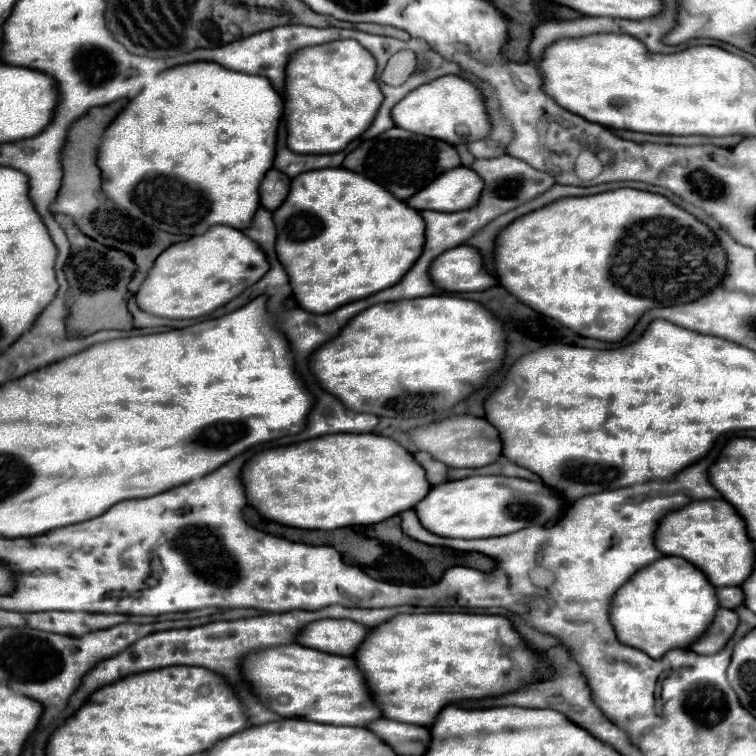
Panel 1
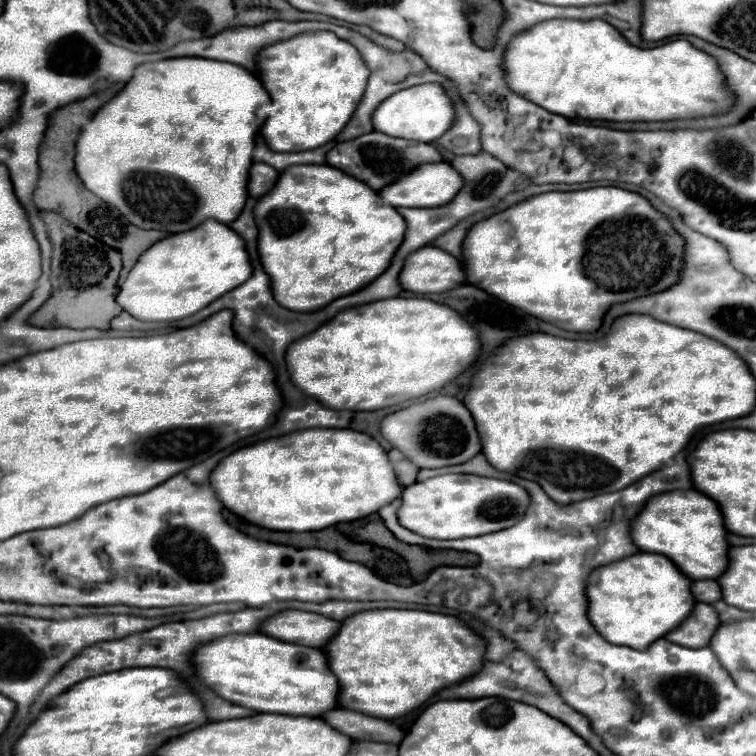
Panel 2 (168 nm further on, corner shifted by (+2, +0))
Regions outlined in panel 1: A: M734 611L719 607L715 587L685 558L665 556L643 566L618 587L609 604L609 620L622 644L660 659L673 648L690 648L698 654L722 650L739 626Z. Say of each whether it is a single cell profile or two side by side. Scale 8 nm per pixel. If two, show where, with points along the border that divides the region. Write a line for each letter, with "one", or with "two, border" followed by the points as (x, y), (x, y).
A: two, border (719, 607), (713, 615), (709, 626), (689, 647)

